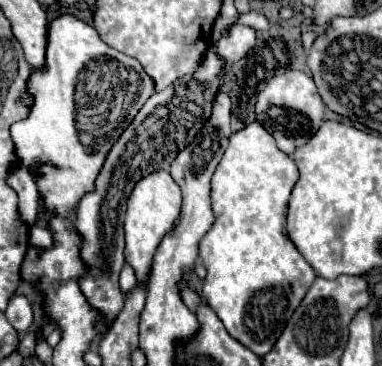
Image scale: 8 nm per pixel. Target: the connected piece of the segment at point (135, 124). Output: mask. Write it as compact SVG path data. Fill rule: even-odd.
M235 25L229 31L229 35L217 43L217 49L209 47L207 55L203 55L199 69L193 75L185 75L173 85L169 85L167 89L153 93L145 101L143 109L135 115L131 125L117 139L117 143L111 147L105 159L105 165L95 181L95 193L89 193L79 201L75 227L83 237L81 257L91 267L91 271L83 275L79 285L87 301L95 309L99 309L109 319L109 323L123 309L123 301L125 301L123 293L119 291L117 279L119 279L121 267L125 265L123 221L127 211L127 199L133 187L145 175L151 175L153 171L169 169L177 153L195 139L203 123L209 119L213 97L217 89L221 87L221 81L217 77L219 71L223 69L225 63L233 63L241 59L253 45L255 45L255 29L249 25Z

